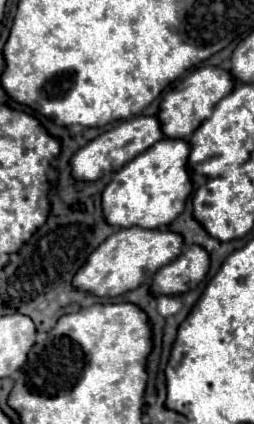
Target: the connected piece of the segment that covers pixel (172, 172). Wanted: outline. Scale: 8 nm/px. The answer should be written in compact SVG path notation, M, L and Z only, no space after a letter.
M161 139L125 167L121 167L103 191L105 219L113 227L145 227L161 229L169 227L173 219L185 209L187 197L193 191L189 169L191 145L185 139Z

